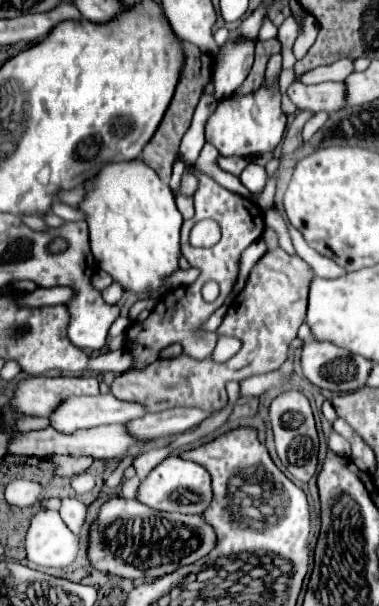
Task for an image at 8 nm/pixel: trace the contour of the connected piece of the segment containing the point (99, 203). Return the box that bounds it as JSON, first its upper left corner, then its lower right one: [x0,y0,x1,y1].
[78,159,182,293]

